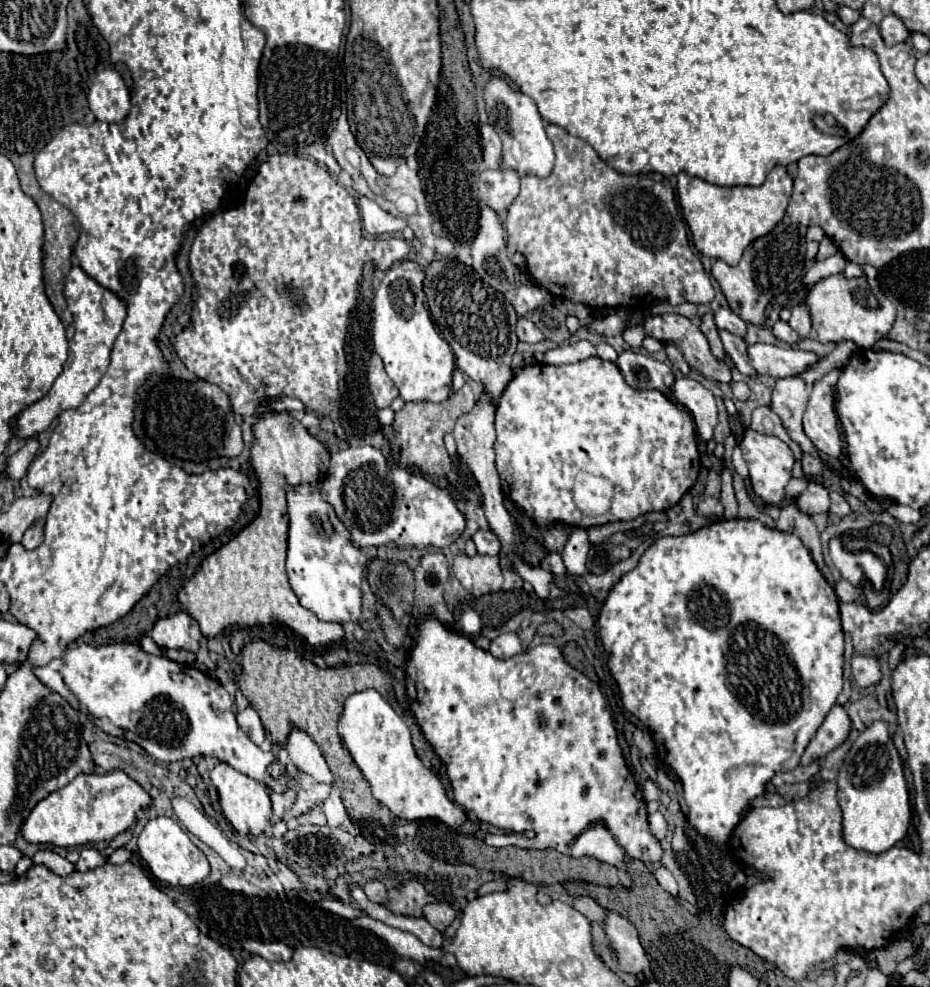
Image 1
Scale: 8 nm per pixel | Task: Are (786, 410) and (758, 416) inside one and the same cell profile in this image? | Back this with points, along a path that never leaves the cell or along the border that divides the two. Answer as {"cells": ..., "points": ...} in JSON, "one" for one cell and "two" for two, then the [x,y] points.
{"cells":"two","points":[[771,406],[772,411],[780,417],[790,439],[795,441],[803,452]]}

